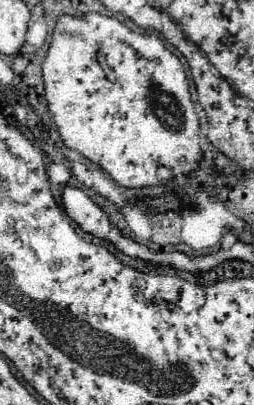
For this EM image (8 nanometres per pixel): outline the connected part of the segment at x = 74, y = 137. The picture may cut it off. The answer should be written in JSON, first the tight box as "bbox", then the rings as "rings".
{"bbox":[43,16,201,188],"rings":[[[61,16],[43,62],[47,108],[63,144],[105,170],[123,188],[161,186],[175,174],[191,174],[201,160],[199,116],[191,102],[181,60],[153,34],[139,34],[111,16]]]}

